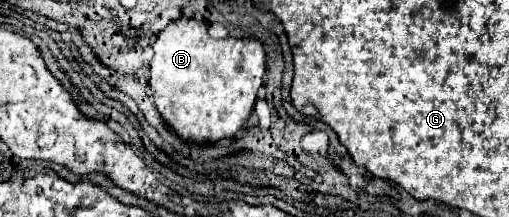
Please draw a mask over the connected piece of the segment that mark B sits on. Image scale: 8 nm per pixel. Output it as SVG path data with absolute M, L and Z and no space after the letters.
M179 18L153 44L149 86L165 124L181 140L207 146L237 136L253 112L265 70L267 58L261 42L253 38L215 40L207 34L205 22Z

